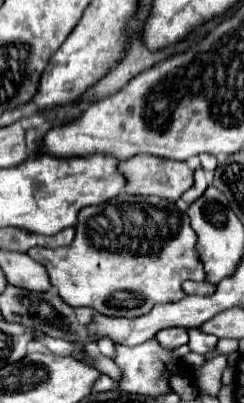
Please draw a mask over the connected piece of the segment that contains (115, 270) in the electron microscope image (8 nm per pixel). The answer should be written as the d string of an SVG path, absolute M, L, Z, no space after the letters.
M134 196L134 210L146 218L146 230L158 238L162 254L146 254L146 250L112 250L106 236L102 236L102 248L98 248L90 236L92 226L86 224L96 210L82 210L78 216L76 238L70 246L56 248L35 247L28 256L42 262L48 270L50 282L58 288L62 300L70 306L90 306L106 316L134 318L150 312L156 304L178 302L186 294L182 290L184 280L204 280L206 272L196 254L196 234L190 226L188 214L180 212L176 204L162 202L158 196Z

